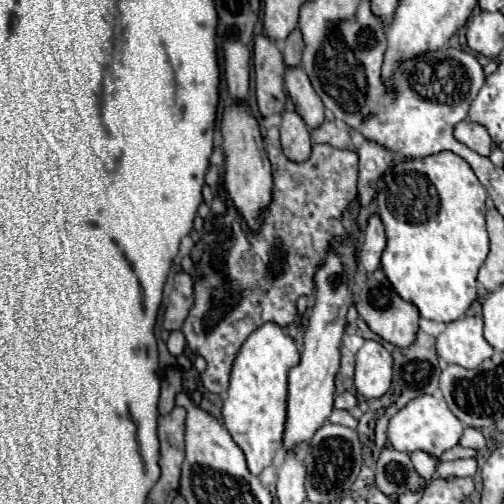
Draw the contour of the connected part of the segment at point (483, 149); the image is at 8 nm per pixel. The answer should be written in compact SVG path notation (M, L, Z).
M469 119L455 125L455 139L465 143L469 149L477 151L479 155L491 153L491 137L489 137L487 129L483 129L483 125L475 125Z

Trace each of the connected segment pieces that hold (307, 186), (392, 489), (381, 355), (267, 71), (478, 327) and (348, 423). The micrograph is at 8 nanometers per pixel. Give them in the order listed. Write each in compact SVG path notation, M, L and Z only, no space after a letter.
M275 127L267 131L265 149L273 165L273 197L271 203L259 213L259 229L253 231L237 211L235 203L231 199L225 199L227 209L223 215L209 215L201 231L191 231L193 243L201 243L203 253L193 269L195 301L181 331L185 333L189 349L205 357L207 369L201 373L201 381L205 389L217 395L225 395L231 363L249 333L269 321L277 323L279 327L291 325L297 315L295 301L301 295L315 293L315 273L327 259L333 239L347 239L347 231L343 227L343 211L357 195L355 151L345 151L331 145L313 145L311 157L303 163L295 163L283 155L279 145L279 129Z
M393 447L383 449L379 461L377 461L377 475L375 475L377 489L385 493L387 497L391 495L405 495L407 491L419 493L425 491L429 485L413 467L411 459L407 453L395 451Z
M365 341L355 355L355 391L365 399L377 399L391 387L391 353L377 341Z
M265 35L255 37L253 53L255 53L253 67L255 67L255 91L257 91L259 113L263 117L269 117L273 113L283 113L285 109L283 55Z
M461 317L445 325L445 331L437 337L437 353L447 363L475 369L491 357L495 349L483 337L481 317Z
M335 409L335 411L331 413L329 421L331 421L331 423L345 425L345 427L351 427L351 429L355 429L355 427L357 427L357 419L355 419L349 411L337 411L337 409Z

